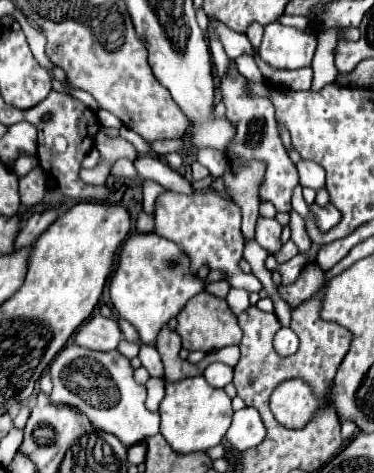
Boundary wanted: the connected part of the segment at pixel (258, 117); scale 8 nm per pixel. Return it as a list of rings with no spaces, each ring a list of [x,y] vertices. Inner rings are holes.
[[[233,65],[227,73],[227,77],[221,81],[221,95],[223,95],[223,103],[227,107],[227,119],[231,119],[235,123],[235,139],[231,139],[231,143],[227,147],[227,155],[237,159],[237,163],[239,163],[239,159],[263,161],[267,165],[267,169],[265,169],[263,181],[259,185],[259,199],[273,203],[277,211],[291,213],[291,195],[293,195],[293,189],[299,185],[299,175],[281,143],[273,105],[265,97],[247,97],[245,77],[239,75]]]

